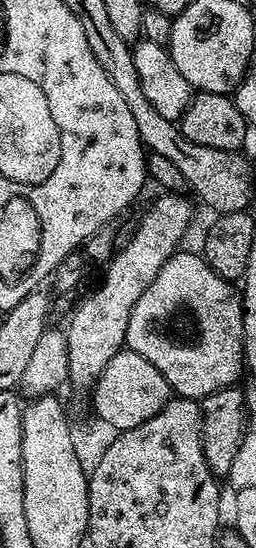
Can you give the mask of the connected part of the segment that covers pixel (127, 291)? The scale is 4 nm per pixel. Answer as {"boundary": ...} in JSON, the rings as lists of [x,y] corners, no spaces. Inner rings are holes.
{"boundary":[[[163,192],[160,195],[160,198],[148,204],[147,211],[140,216],[131,239],[124,246],[122,243],[106,263],[107,271],[99,287],[88,298],[80,300],[79,307],[71,314],[71,323],[65,326],[69,344],[69,382],[72,387],[94,387],[101,372],[105,372],[105,364],[109,364],[109,360],[124,349],[129,316],[133,316],[137,300],[141,300],[145,288],[157,280],[157,272],[161,272],[163,265],[180,249],[179,241],[187,234],[192,199],[179,192]]]}

